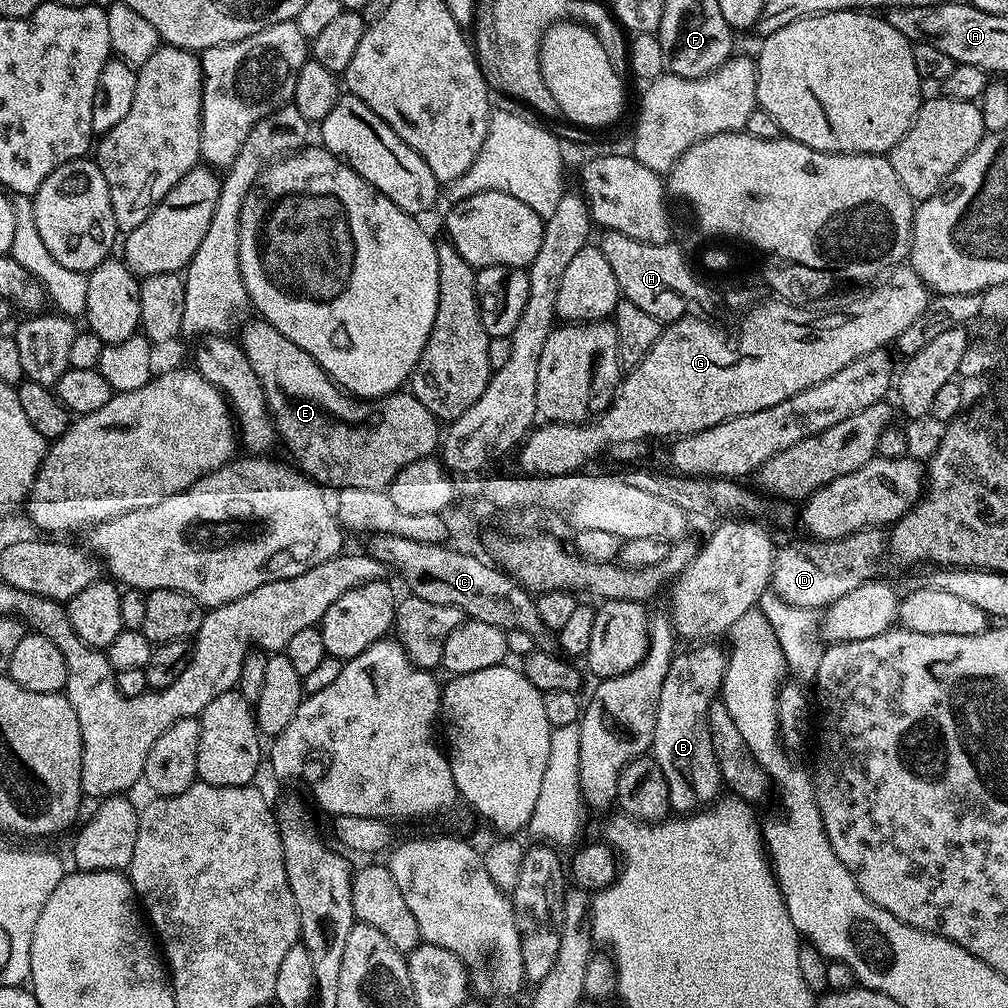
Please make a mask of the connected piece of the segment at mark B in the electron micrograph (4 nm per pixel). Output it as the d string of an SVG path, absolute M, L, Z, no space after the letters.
M696 648L693 652L682 653L681 656L680 653L673 655L670 670L666 670L666 678L662 682L662 690L656 707L656 725L650 756L666 778L673 813L691 814L697 811L701 805L711 801L717 795L717 793L715 794L716 788L721 785L722 777L712 749L712 739L708 733L707 722L712 701L717 699L718 693L723 689L724 672L727 669L728 657L725 649L723 651L720 648Z

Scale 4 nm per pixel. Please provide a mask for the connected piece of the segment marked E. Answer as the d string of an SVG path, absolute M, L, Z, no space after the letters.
M255 318L238 335L238 343L250 362L250 370L258 378L267 401L267 411L274 421L275 431L284 439L288 452L293 456L295 467L299 468L309 480L332 490L342 488L382 488L387 489L394 477L410 462L432 456L442 440L442 428L434 414L418 402L411 391L397 390L389 396L372 399L361 398L344 391L329 376L328 372L302 350L294 346L286 334L263 318Z

